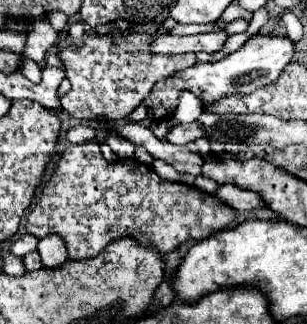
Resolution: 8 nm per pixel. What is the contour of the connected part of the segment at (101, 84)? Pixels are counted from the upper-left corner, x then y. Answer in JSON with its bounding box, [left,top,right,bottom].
[59,33,197,121]

